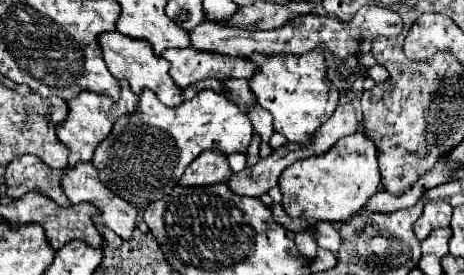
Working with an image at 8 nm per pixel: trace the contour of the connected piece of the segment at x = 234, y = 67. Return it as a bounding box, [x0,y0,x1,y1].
[162,48,256,88]

